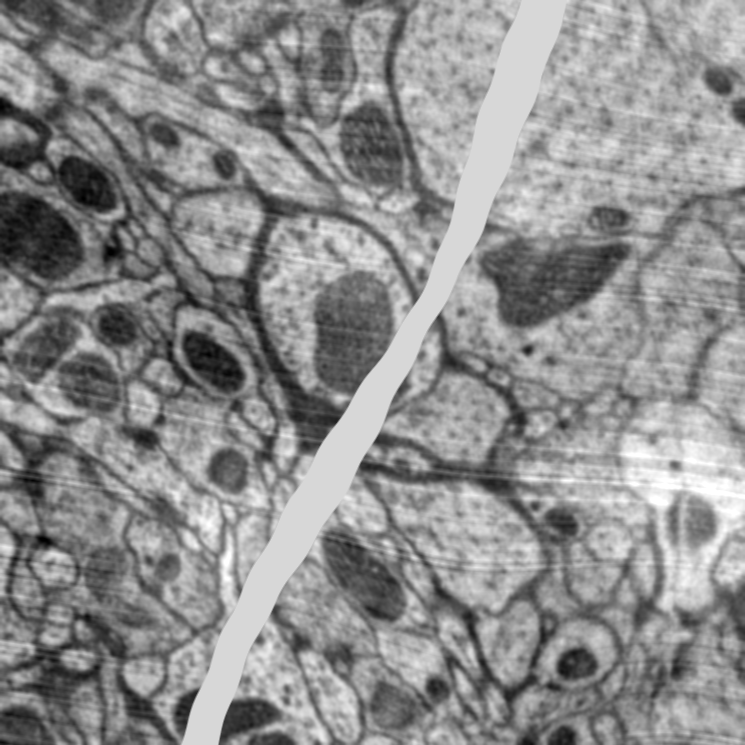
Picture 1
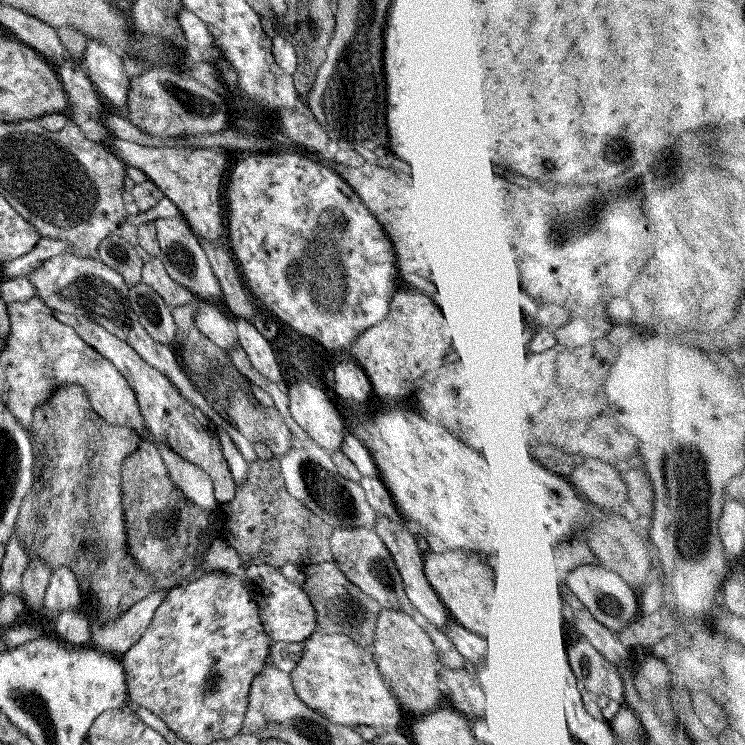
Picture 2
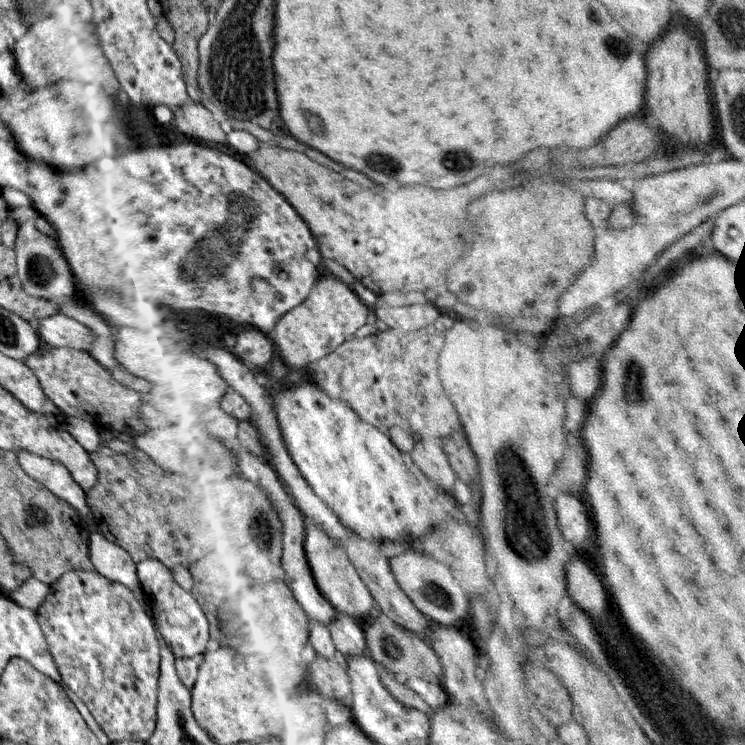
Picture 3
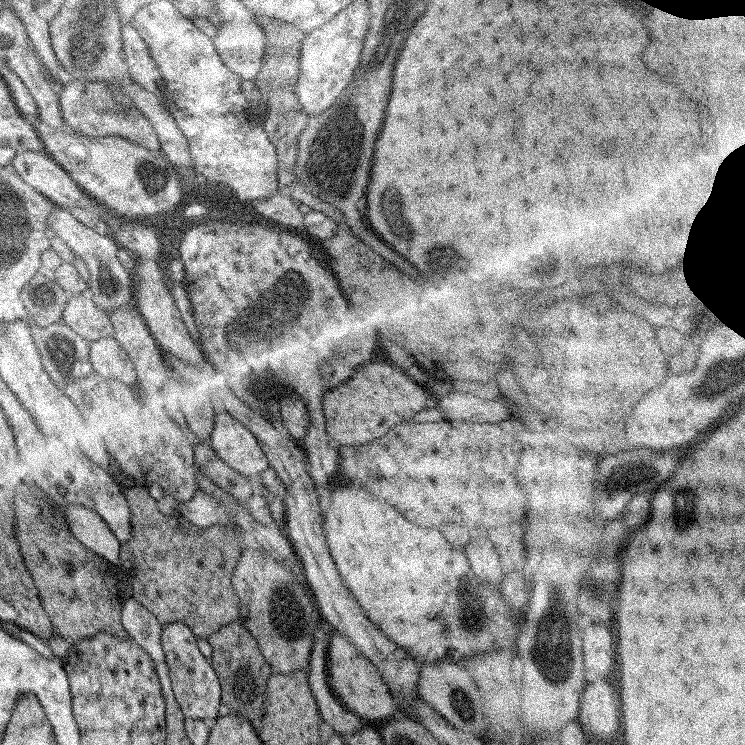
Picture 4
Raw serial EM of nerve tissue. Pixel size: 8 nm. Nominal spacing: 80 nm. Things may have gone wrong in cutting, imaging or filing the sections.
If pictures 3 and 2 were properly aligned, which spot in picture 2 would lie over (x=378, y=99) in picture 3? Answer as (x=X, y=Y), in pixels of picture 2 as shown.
(x=541, y=106)

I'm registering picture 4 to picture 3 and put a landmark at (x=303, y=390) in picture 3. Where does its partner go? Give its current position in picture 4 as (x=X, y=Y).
(x=343, y=476)

